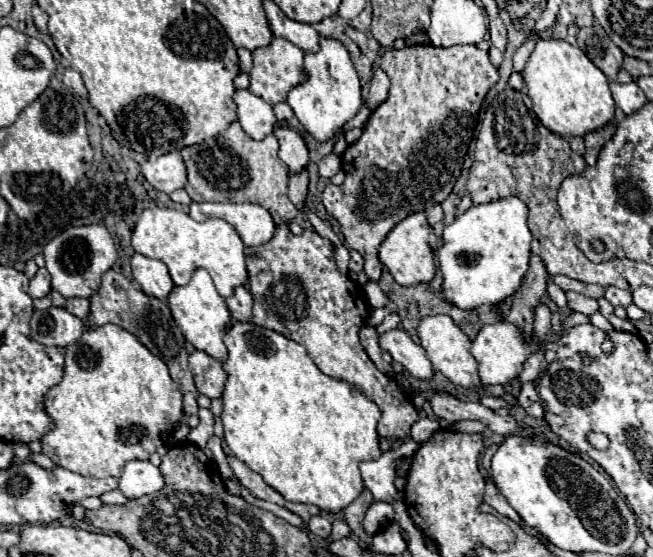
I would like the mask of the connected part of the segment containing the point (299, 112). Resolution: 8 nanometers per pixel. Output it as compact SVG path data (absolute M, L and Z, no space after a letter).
M320 36L318 52L304 56L304 70L306 80L288 92L288 104L292 106L296 118L306 128L306 132L310 132L316 140L326 142L336 136L342 126L352 120L364 104L360 96L358 74L354 70L348 48L340 40L326 36Z

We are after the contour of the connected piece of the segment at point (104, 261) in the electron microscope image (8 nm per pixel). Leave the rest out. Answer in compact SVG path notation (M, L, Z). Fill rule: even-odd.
M88 224L78 228L68 228L60 232L56 238L52 238L44 246L44 258L46 268L52 276L52 288L58 290L64 298L90 298L96 288L100 288L100 278L104 272L112 268L112 264L118 258L114 240L110 232L102 224Z

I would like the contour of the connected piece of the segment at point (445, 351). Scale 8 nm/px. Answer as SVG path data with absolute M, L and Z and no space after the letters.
M426 316L418 322L416 328L420 336L420 346L424 348L426 356L430 358L434 370L440 370L446 378L450 378L454 384L470 388L480 386L480 380L476 376L476 358L470 354L470 338L458 328L450 316Z

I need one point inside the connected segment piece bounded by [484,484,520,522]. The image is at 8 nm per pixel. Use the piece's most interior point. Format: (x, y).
(491, 496)

